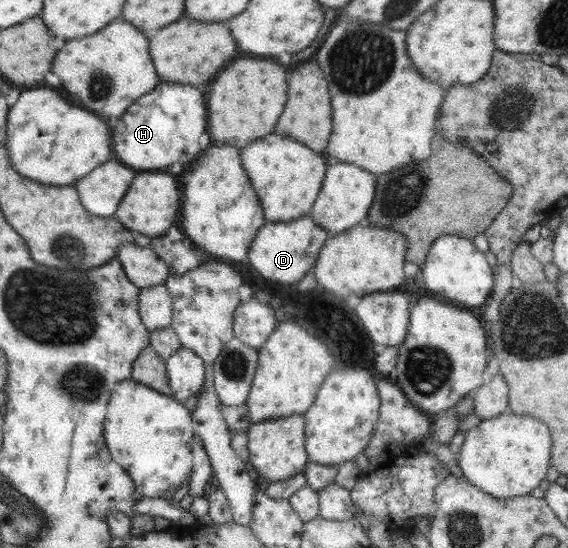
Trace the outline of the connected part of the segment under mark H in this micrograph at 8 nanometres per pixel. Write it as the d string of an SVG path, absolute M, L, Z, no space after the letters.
M161 82L140 97L121 116L121 125L113 127L113 157L127 167L151 171L169 171L173 163L193 165L201 153L199 137L207 131L205 97L199 87L183 83Z

